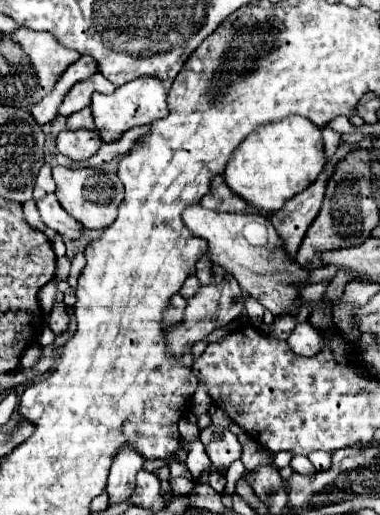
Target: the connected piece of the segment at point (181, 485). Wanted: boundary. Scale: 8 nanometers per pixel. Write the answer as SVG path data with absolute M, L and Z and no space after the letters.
M184 478L184 480L170 480L169 481L172 492L180 495L188 495L195 486L195 483Z

